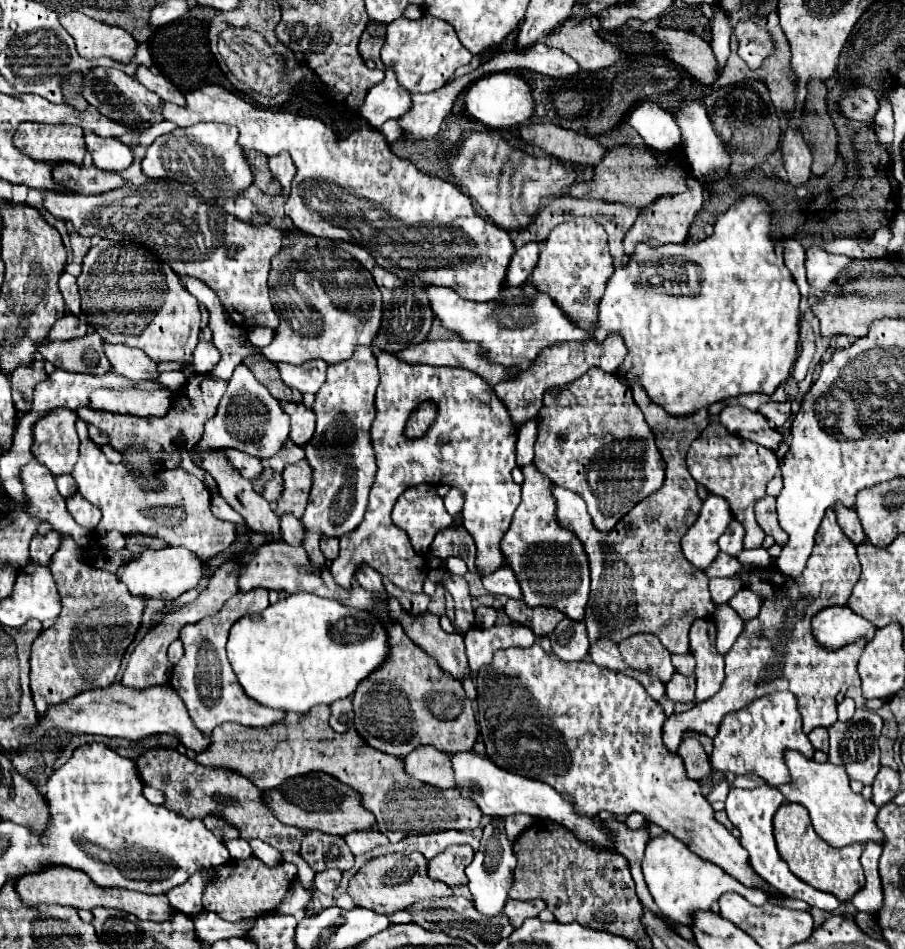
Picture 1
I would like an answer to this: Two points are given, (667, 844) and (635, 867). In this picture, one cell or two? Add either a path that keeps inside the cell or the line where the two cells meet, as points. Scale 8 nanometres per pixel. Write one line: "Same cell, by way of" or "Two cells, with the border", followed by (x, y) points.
Two cells, with the border (650, 839), (645, 847), (642, 872), (653, 901), (661, 910), (664, 918)

